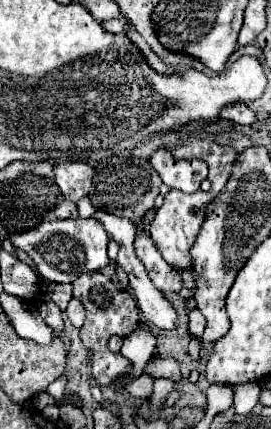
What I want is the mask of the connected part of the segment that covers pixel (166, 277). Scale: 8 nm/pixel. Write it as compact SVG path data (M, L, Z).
M141 231L135 237L135 253L141 259L141 263L145 265L151 281L165 293L165 295L173 295L183 287L183 279L181 273L177 273L171 265L167 265L167 261L163 259L163 255L159 253L159 249L153 245L151 235L147 231Z

